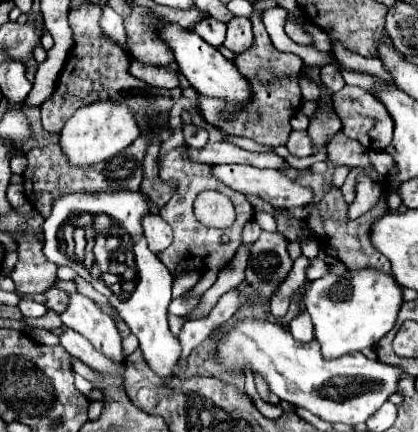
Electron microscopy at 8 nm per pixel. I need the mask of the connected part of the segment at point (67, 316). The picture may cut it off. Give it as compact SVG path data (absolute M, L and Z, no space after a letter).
M78 292L68 294L68 306L66 312L60 314L60 320L64 326L76 330L86 340L94 344L100 352L106 352L112 360L122 362L122 346L120 346L120 334L116 330L116 322L104 314L98 304Z

